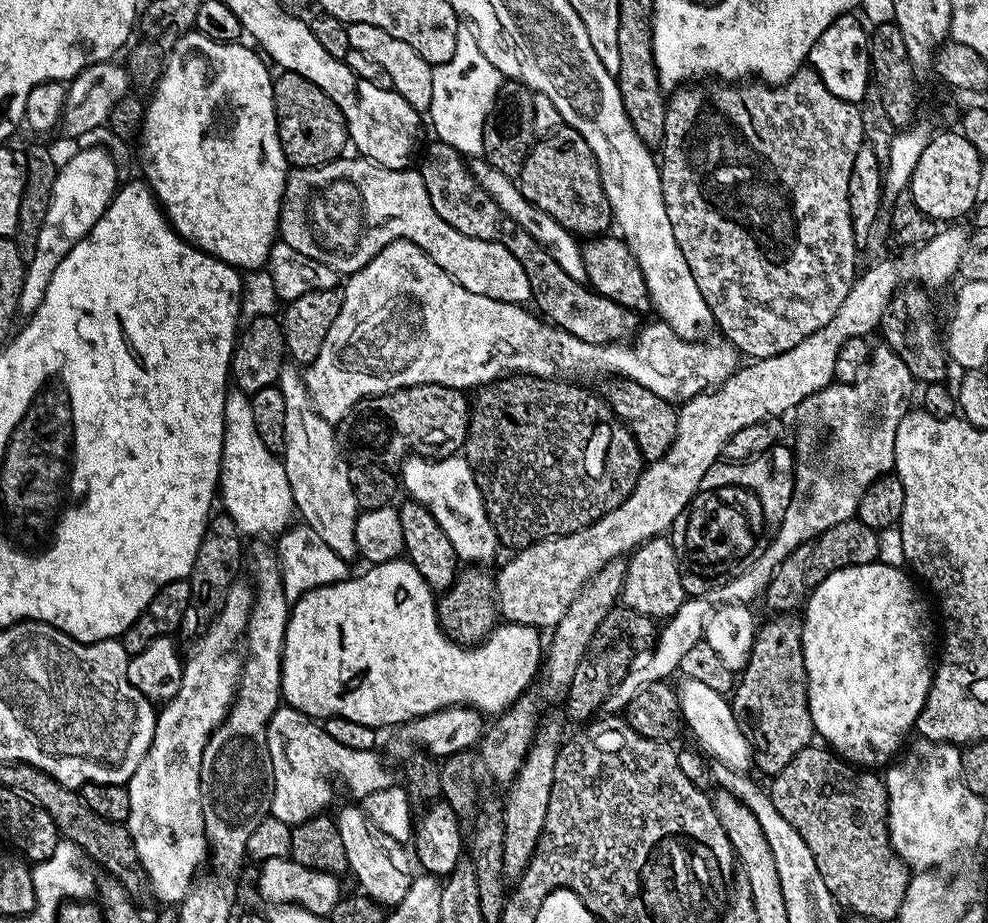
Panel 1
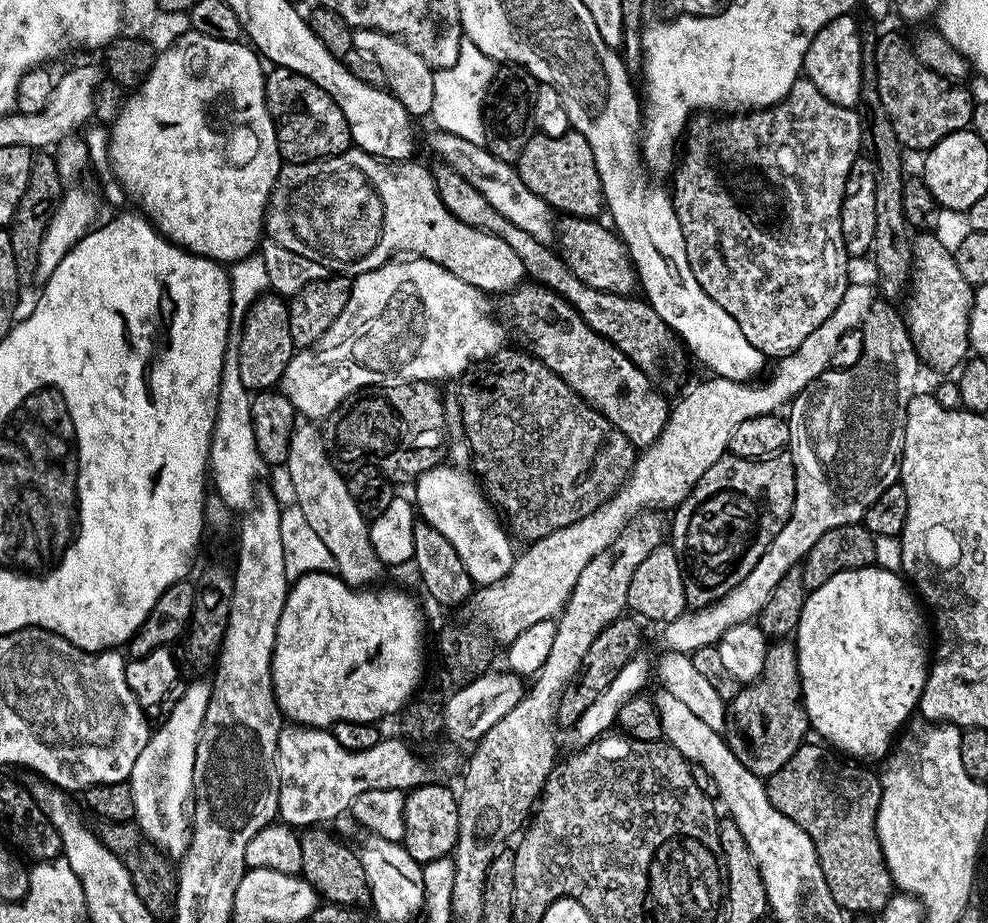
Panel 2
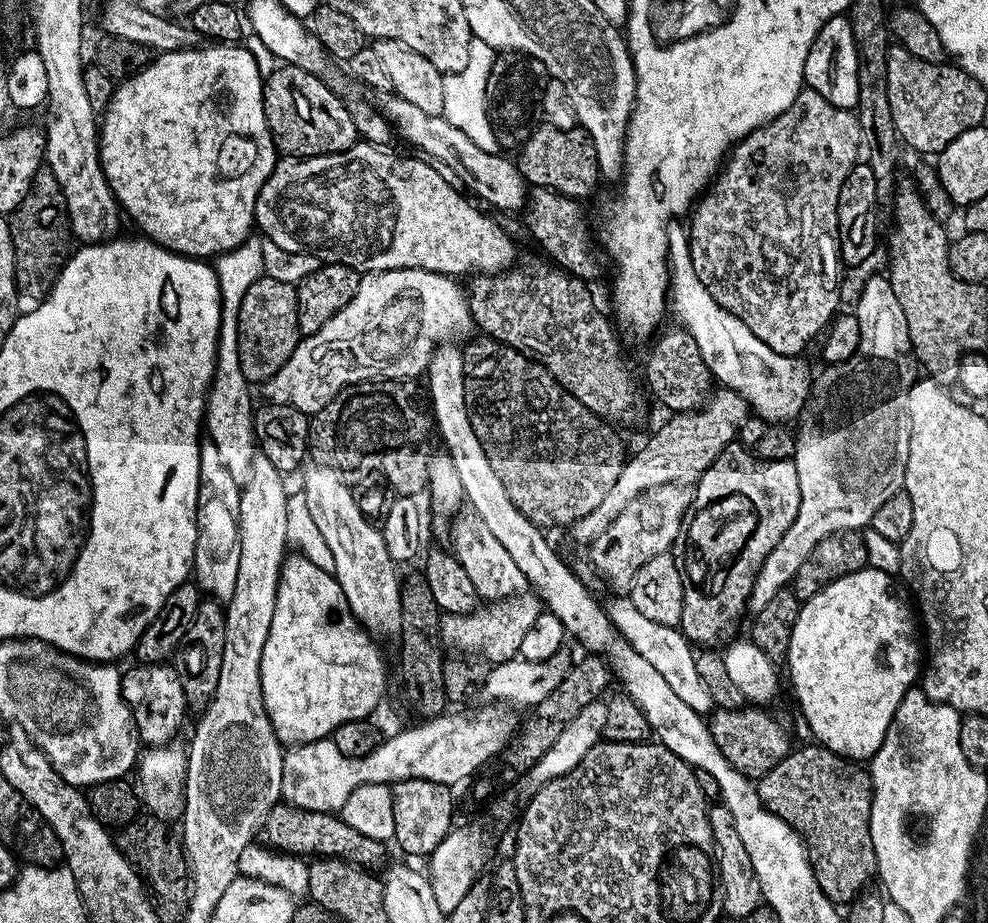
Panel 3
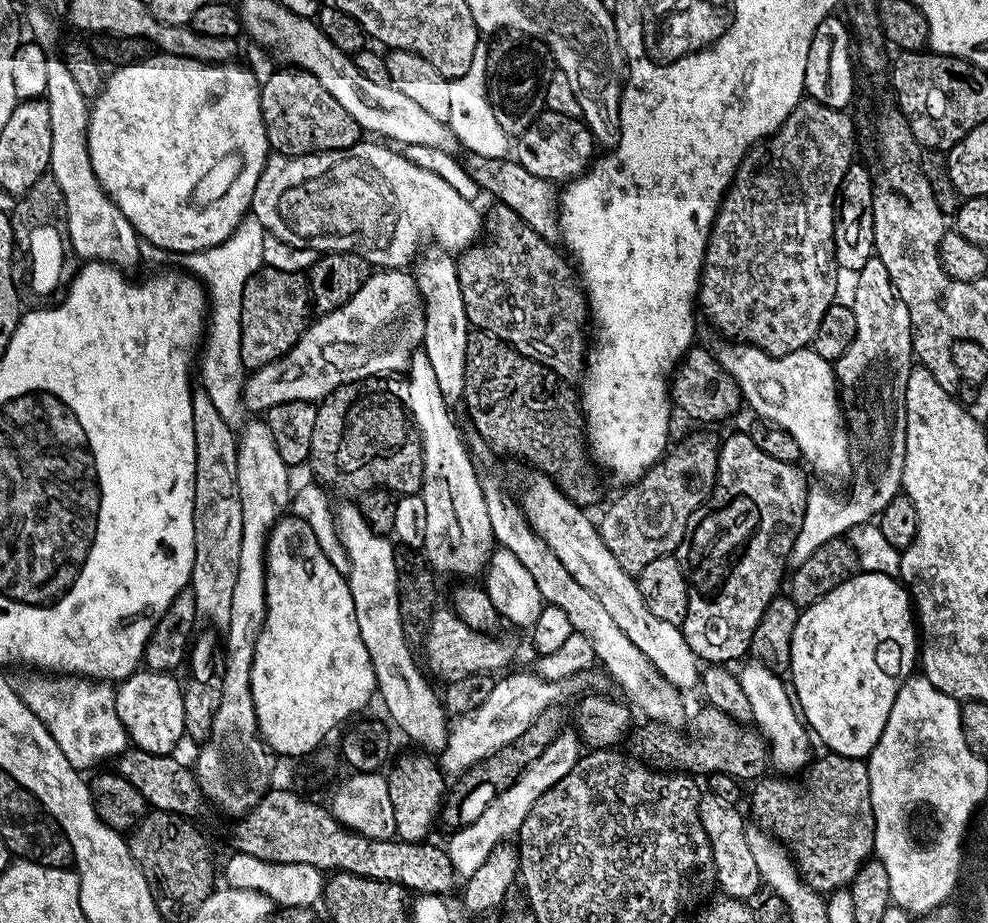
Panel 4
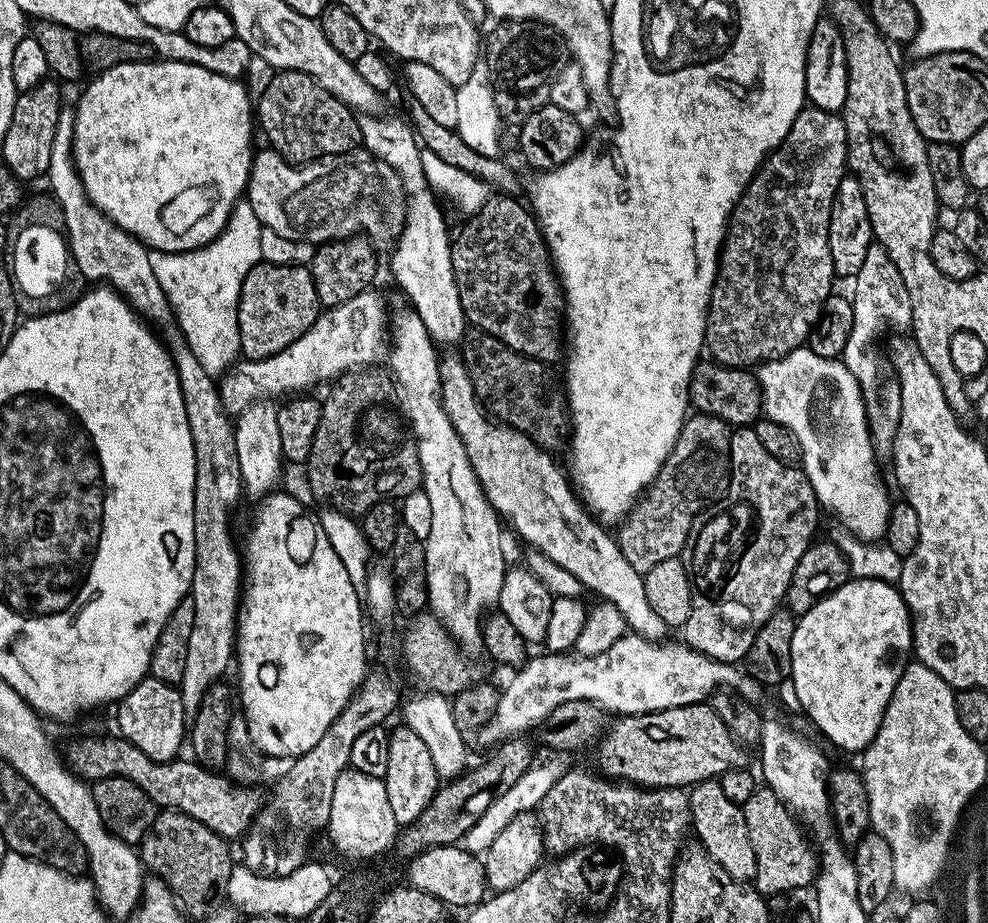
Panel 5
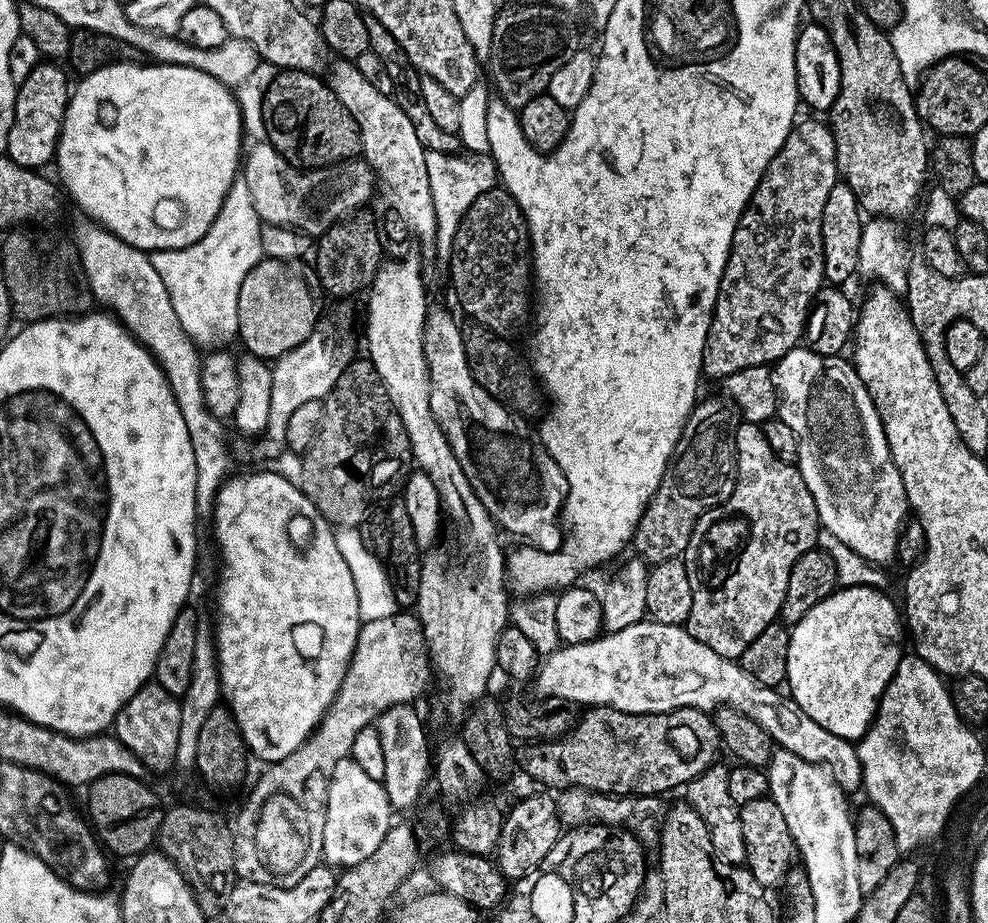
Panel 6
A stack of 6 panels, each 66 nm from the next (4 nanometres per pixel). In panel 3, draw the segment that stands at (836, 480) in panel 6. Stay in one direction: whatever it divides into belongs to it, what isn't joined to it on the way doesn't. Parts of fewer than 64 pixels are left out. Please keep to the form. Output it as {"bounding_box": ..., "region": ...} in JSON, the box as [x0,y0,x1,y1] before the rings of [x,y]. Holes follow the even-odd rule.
{"bounding_box":[668,222,810,422],"region":[[[673,222],[668,225],[670,308],[671,311],[672,308],[676,311],[677,318],[681,320],[677,321],[692,335],[694,342],[698,342],[698,350],[706,362],[708,371],[712,373],[715,383],[729,388],[731,392],[738,393],[747,402],[749,409],[764,420],[788,422],[791,421],[791,416],[799,417],[805,411],[806,401],[810,396],[810,376],[808,380],[808,368],[803,364],[803,359],[783,356],[770,350],[770,346],[766,346],[766,342],[762,342],[762,338],[758,338],[758,334],[754,334],[750,330],[750,326],[743,324],[737,316],[730,314],[722,306],[718,306],[718,302],[714,302],[710,290],[706,290],[706,286],[702,286],[698,274],[694,274],[692,255],[688,249],[689,233],[686,231],[685,225],[683,228],[680,224],[683,223]]]}

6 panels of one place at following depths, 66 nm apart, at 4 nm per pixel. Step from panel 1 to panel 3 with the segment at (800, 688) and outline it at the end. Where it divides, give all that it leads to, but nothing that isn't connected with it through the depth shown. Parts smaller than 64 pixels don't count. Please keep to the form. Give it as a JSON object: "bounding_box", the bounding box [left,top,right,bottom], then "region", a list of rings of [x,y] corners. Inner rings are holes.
{"bounding_box":[708,706,790,782],"region":[[[756,706],[716,708],[708,720],[708,729],[724,757],[753,782],[770,774],[770,770],[774,770],[774,766],[778,766],[778,762],[790,754],[788,732],[784,729],[783,722],[778,717],[771,716],[768,710]]]}

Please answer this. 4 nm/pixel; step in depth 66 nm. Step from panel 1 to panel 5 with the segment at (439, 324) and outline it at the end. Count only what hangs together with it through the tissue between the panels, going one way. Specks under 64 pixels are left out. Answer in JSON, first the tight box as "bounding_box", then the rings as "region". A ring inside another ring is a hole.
{"bounding_box":[219,290,390,418],"region":[[[365,290],[362,294],[358,294],[354,298],[350,298],[350,302],[342,302],[336,308],[329,308],[321,311],[320,316],[314,322],[314,326],[310,330],[306,330],[306,334],[302,334],[302,338],[298,338],[286,350],[282,350],[278,354],[274,354],[270,358],[262,358],[261,360],[244,360],[237,363],[219,381],[220,402],[225,412],[229,416],[235,418],[240,415],[242,410],[246,410],[251,404],[265,398],[283,397],[285,394],[300,394],[305,390],[312,390],[319,380],[335,381],[346,372],[355,372],[357,370],[367,369],[369,366],[376,364],[387,357],[390,348],[386,343],[386,333],[390,328],[390,312],[384,309],[384,300],[376,293],[376,290]]]}

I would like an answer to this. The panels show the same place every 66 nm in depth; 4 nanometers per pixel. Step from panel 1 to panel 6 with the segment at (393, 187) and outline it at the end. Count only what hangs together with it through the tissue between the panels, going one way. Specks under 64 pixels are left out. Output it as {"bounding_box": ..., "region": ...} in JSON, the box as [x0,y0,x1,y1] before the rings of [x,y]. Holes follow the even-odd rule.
{"bounding_box":[242,142,374,238],"region":[[[256,142],[251,145],[252,149],[247,149],[246,155],[242,160],[242,178],[246,182],[246,186],[250,186],[250,202],[254,202],[254,210],[258,210],[261,221],[266,224],[273,224],[274,226],[286,226],[287,228],[293,228],[299,232],[305,232],[310,238],[319,238],[326,230],[330,230],[330,226],[334,226],[338,221],[343,220],[355,213],[357,210],[363,209],[365,207],[364,203],[371,201],[374,196],[374,173],[370,165],[363,158],[353,158],[350,160],[344,160],[340,164],[333,164],[327,169],[326,175],[328,175],[328,180],[319,180],[319,175],[309,174],[307,171],[301,170],[287,160],[286,157],[282,155],[273,146],[267,142]]]}

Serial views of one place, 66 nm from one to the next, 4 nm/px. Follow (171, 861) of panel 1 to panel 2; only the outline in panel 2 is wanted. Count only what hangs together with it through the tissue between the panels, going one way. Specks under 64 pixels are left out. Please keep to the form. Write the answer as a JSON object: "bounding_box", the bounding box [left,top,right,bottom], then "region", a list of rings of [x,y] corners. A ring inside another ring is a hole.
{"bounding_box":[130,678,212,858],"region":[[[196,678],[196,680],[185,687],[182,698],[178,698],[178,702],[169,710],[167,716],[163,717],[159,721],[160,729],[153,731],[148,737],[146,746],[142,746],[142,754],[138,754],[138,762],[134,762],[132,767],[132,774],[130,777],[130,783],[132,785],[132,793],[134,794],[134,810],[136,815],[134,817],[134,823],[137,828],[140,829],[140,835],[147,843],[155,846],[165,857],[175,858],[183,857],[184,853],[188,851],[188,843],[192,837],[192,787],[194,786],[194,758],[196,757],[196,751],[198,750],[198,738],[200,737],[200,731],[202,730],[202,722],[206,718],[206,706],[210,706],[210,698],[212,697],[212,685],[207,679]]]}

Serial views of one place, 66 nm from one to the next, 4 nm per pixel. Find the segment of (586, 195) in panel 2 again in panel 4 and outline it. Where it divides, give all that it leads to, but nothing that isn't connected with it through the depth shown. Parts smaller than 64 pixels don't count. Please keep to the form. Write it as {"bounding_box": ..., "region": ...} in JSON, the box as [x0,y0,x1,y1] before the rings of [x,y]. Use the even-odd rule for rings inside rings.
{"bounding_box":[514,110,594,182],"region":[[[547,110],[530,122],[528,129],[514,140],[514,159],[530,174],[553,182],[575,180],[587,172],[593,159],[594,137],[583,119]]]}

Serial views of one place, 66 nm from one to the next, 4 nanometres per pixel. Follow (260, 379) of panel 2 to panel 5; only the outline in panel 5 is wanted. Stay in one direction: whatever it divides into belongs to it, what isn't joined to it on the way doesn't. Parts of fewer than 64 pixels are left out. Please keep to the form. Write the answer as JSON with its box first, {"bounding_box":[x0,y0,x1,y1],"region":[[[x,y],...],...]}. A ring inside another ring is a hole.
{"bounding_box":[238,262,321,360],"region":[[[263,262],[254,265],[242,282],[238,302],[238,334],[243,359],[261,360],[286,350],[314,326],[321,311],[311,267],[303,264],[278,266]]]}

